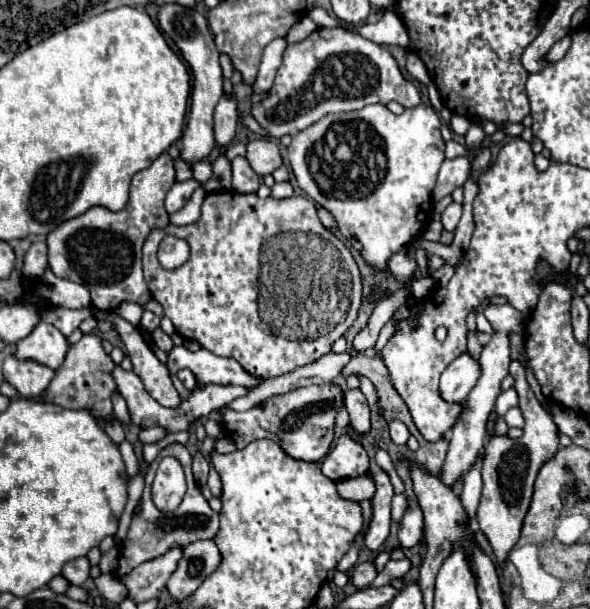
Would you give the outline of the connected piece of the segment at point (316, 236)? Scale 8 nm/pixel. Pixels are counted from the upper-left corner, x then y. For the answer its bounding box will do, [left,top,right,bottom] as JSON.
[142,193,362,379]

